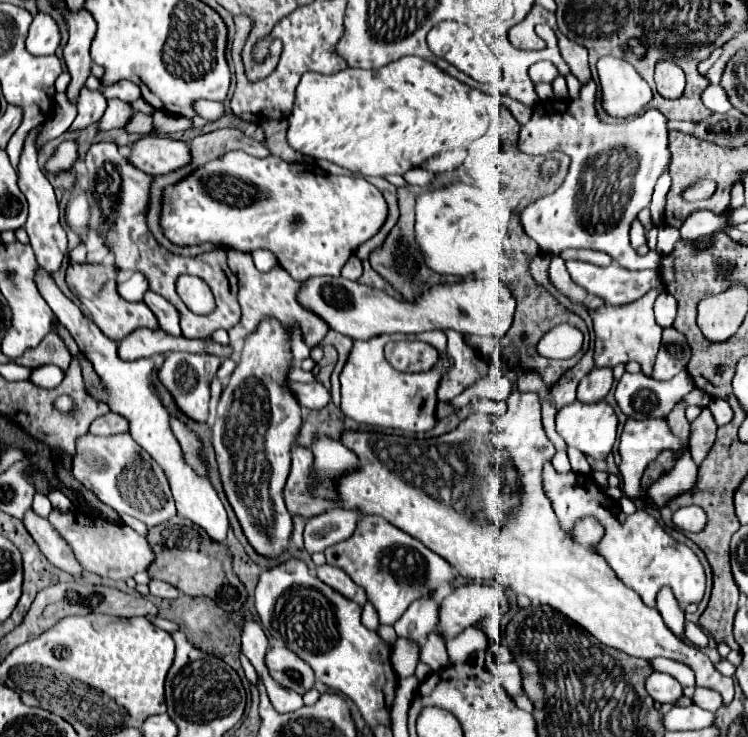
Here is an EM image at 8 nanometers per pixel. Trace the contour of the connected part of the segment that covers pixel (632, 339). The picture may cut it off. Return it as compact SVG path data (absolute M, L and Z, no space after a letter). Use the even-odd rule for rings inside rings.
M664 284L650 290L650 294L646 294L638 302L632 302L626 306L604 304L596 312L592 312L594 332L596 332L596 348L594 348L596 366L616 366L620 362L626 364L626 362L636 360L642 364L644 374L652 376L654 358L658 354L660 340L662 340L662 328L654 320L652 306L654 306L654 300L658 298L660 292L664 292Z

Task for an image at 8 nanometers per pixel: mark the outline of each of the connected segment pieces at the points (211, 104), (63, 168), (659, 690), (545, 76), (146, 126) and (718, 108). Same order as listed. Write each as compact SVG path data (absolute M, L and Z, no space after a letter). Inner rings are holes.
M198 100L194 103L194 108L199 117L212 121L224 115L224 107L220 102Z
M66 140L56 148L52 158L46 162L46 172L52 174L52 176L60 176L64 172L72 172L76 162L78 162L78 158L80 158L78 142L76 140Z
M654 672L646 680L646 690L660 704L664 704L664 702L676 704L676 700L682 698L682 684L674 678L670 678L670 674L662 674L662 672Z
M536 62L534 66L530 66L530 78L534 84L538 84L538 82L552 84L552 80L556 76L552 76L552 64L550 62Z
M136 114L130 124L126 126L128 132L136 132L136 134L150 134L154 130L154 122L152 122L152 116L150 114Z
M710 84L702 94L702 102L714 112L726 112L732 108L730 100L726 98L726 90L720 84Z

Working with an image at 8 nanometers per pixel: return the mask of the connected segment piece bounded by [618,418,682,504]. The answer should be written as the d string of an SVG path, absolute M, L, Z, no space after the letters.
M628 418L626 424L624 424L624 430L622 430L622 436L620 436L620 474L622 474L622 480L624 480L624 486L622 486L622 492L624 496L628 498L640 498L642 502L648 504L646 498L646 490L640 486L640 478L642 478L642 472L644 472L644 466L648 466L662 450L672 450L672 452L680 452L682 450L682 440L678 436L672 434L668 422L664 418L646 418L646 420L634 420L634 418Z

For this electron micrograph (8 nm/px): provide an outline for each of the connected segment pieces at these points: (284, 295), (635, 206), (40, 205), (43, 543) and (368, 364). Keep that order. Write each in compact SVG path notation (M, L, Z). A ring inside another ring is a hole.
M228 250L228 264L230 264L230 270L238 276L238 286L240 286L238 302L242 306L242 320L228 332L232 342L236 342L240 338L246 338L250 332L254 332L256 326L258 326L258 322L264 316L278 318L288 330L292 330L290 324L296 320L302 326L304 342L310 348L314 344L320 344L324 340L324 336L328 334L330 326L326 326L326 322L322 322L322 318L316 318L316 314L310 314L310 310L306 310L298 302L296 296L298 296L298 290L302 288L302 282L290 278L290 274L286 274L286 270L282 270L282 266L276 266L270 272L264 274L264 272L256 270L254 260L252 260L252 254L240 254L240 250Z
M588 82L582 86L578 100L538 102L534 106L534 114L532 114L530 122L522 126L520 138L532 138L526 142L524 152L546 154L546 152L560 150L570 156L570 170L564 180L564 186L560 186L554 194L526 206L520 212L522 226L524 226L526 234L546 254L560 254L566 248L590 248L590 250L600 250L600 252L610 254L612 262L626 270L658 268L660 256L640 256L630 246L628 230L630 230L630 224L636 218L636 214L650 204L656 180L664 172L664 168L670 164L666 118L662 118L662 114L658 110L650 108L644 114L628 120L626 124L605 124L597 118L594 102L596 102L596 84Z
M32 130L26 138L24 154L20 158L20 168L18 168L18 186L20 186L20 190L24 192L24 196L28 198L28 204L30 204L30 214L28 214L28 222L26 222L24 228L30 236L30 244L34 248L38 264L44 270L48 270L50 274L54 274L60 268L60 264L62 264L62 260L68 252L68 238L66 238L66 228L60 224L60 208L58 208L54 188L46 180L46 176L42 174L42 170L38 166L38 154L34 150L34 136L36 136L36 130Z
M30 508L24 514L24 526L30 532L30 536L36 540L38 548L42 550L42 554L60 570L70 572L76 580L80 580L80 564L74 558L74 552L70 550L68 542L54 530L54 526L48 522L48 518L40 518L38 514L34 514L34 510Z
M378 336L370 340L354 340L350 356L340 374L340 410L360 424L406 432L428 432L436 426L436 390L442 374L438 368L422 374L404 374L394 370L384 358L384 344L396 338L398 336Z

